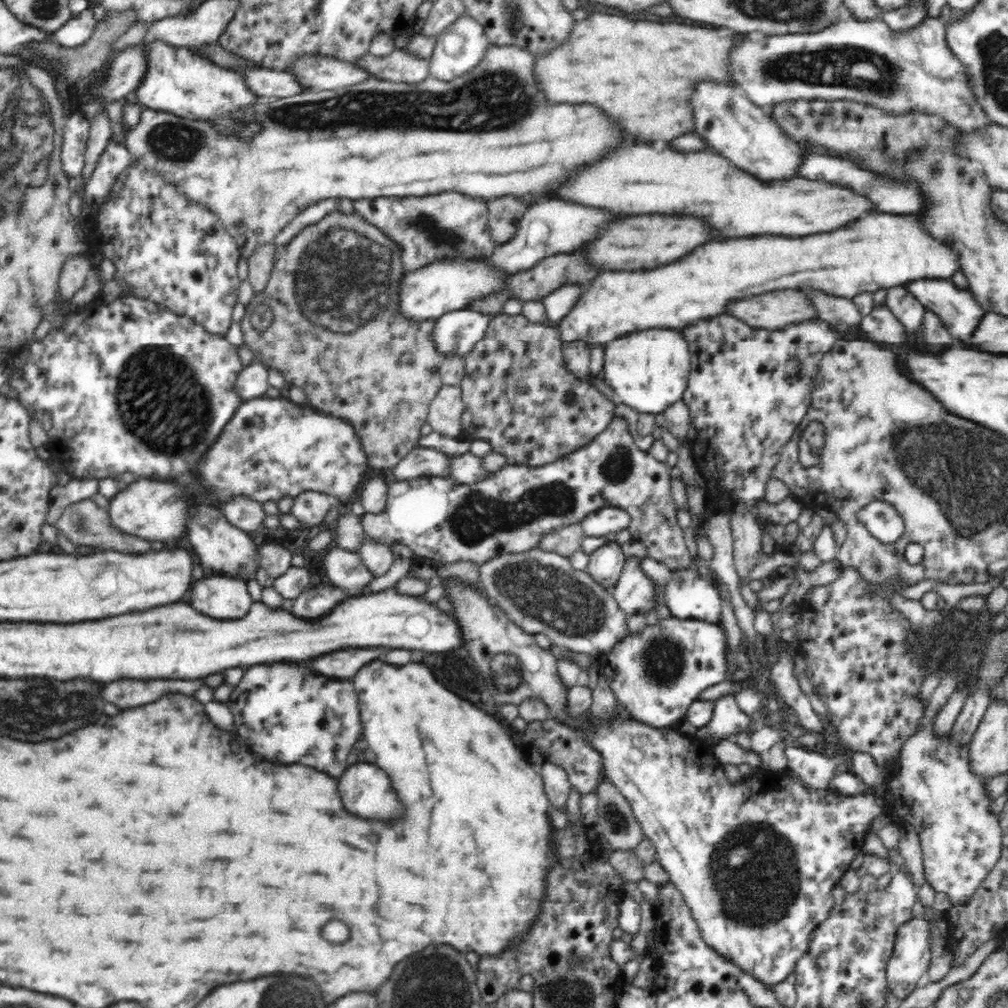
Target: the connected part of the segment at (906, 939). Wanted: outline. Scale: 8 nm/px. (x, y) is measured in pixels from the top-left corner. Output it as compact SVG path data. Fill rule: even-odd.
M922 911L912 914L910 920L903 921L894 932L890 958L887 960L887 988L896 996L905 999L915 988L920 976L928 971L930 962L930 921Z

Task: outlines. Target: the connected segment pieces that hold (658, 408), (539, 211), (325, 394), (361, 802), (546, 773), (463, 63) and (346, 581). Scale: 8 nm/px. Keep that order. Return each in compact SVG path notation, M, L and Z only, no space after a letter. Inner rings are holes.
M675 329L630 332L603 345L604 382L638 413L658 414L682 398L690 368L688 345Z
M556 199L538 200L528 205L526 214L518 224L516 235L508 244L495 248L492 257L501 268L512 275L532 268L543 258L566 253L584 242L595 232L602 222L619 220L621 217L598 214L598 211L586 210L584 207L558 202Z
M346 216L346 224L358 228L358 232L336 227L320 236L313 246L313 227L309 225L289 243L290 252L304 250L298 266L287 268L285 265L283 269L294 274L295 299L302 313L296 308L296 302L278 300L277 275L273 271L266 286L256 291L246 306L246 314L240 322L241 331L243 343L252 351L254 362L266 370L280 372L286 383L302 389L311 398L314 409L350 425L366 464L377 471L398 464L417 447L422 425L427 423L430 400L443 384L439 372L437 318L412 317L401 308L401 288L408 270L402 247L394 238L365 216ZM259 303L269 305L273 311L273 323L263 333L253 330L250 324L250 313Z
M357 762L348 767L338 779L338 790L340 790L342 806L346 808L346 812L360 820L378 820L382 824L390 824L394 820L404 820L405 802L395 791L390 775L378 765L371 765L367 762L358 764Z
M550 763L543 765L540 773L549 808L564 810L564 806L568 802L568 796L570 796L568 775L562 769L554 767Z
M463 14L436 39L432 55L427 59L428 74L443 83L460 79L462 75L474 70L485 59L486 51L490 47L490 39L484 26L469 14Z
M341 546L328 548L324 553L324 570L332 584L346 590L358 590L368 585L373 577L361 563L360 555Z

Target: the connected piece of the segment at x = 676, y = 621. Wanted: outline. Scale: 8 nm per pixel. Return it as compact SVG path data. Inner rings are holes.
M671 614L656 624L629 629L608 653L598 657L596 668L609 682L618 702L628 710L632 720L662 729L684 720L688 707L700 694L724 681L724 666L729 660L728 656L727 638L722 626L688 617L682 619Z

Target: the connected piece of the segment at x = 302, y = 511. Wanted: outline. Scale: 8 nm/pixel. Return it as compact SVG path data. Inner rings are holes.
M303 492L293 500L292 512L309 528L321 526L322 520L330 512L334 498L323 492Z

